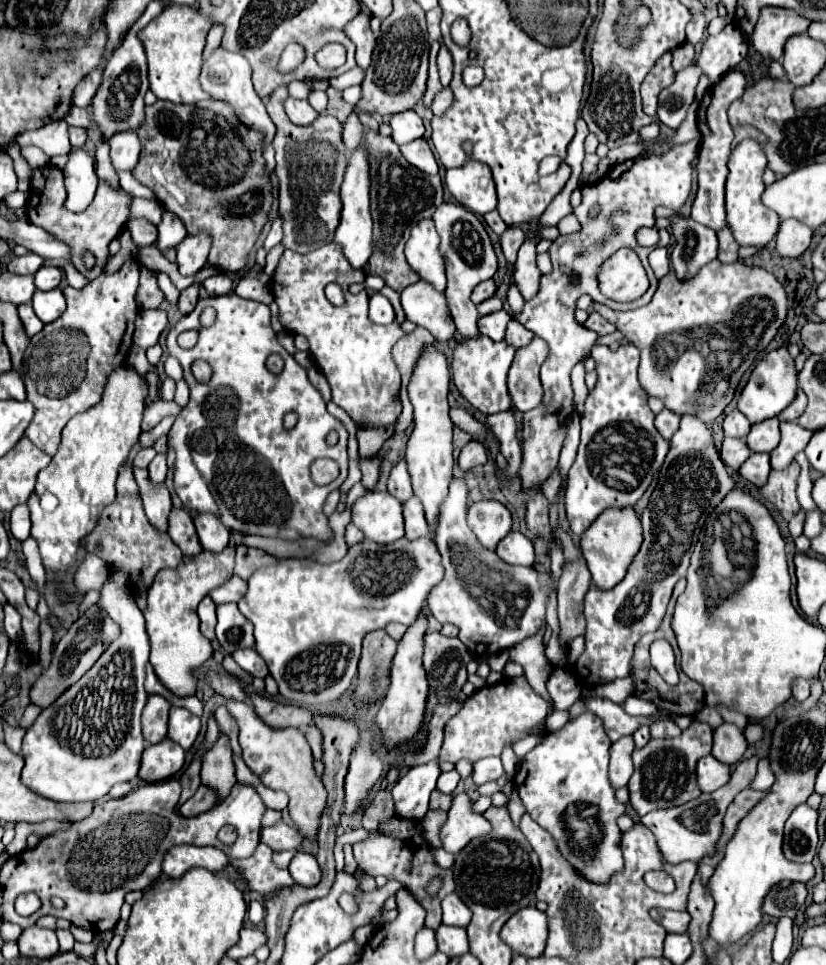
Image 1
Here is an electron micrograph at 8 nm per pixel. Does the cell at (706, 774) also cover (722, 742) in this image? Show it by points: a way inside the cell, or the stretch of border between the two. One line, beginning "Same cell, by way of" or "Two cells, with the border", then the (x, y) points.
Two cells, with the border (711, 754), (715, 759), (717, 759), (717, 761), (721, 761), (721, 763), (726, 763), (727, 765), (730, 765), (732, 768)

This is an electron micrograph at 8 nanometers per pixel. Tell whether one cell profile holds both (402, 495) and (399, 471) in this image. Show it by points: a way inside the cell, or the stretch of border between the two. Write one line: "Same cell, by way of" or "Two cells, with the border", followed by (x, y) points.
Same cell, by way of (400, 483)

